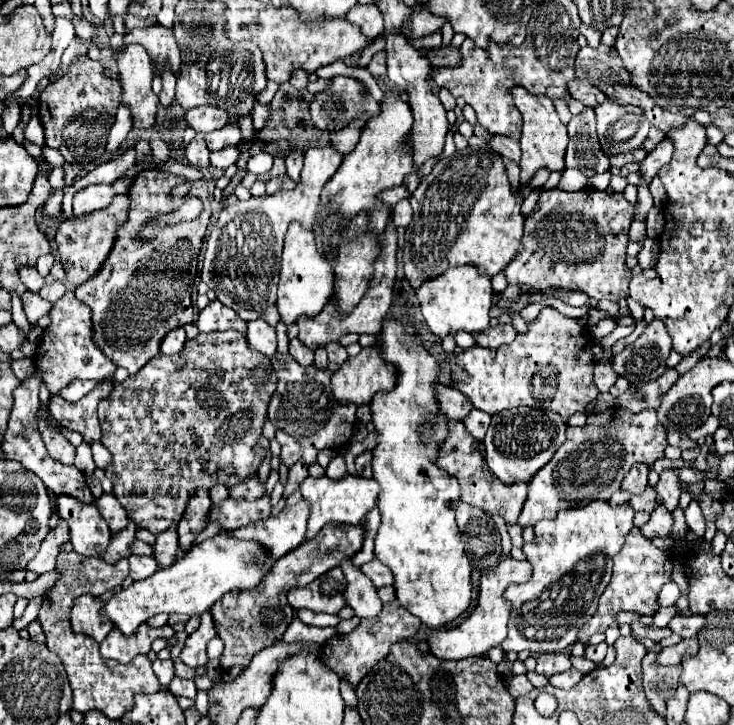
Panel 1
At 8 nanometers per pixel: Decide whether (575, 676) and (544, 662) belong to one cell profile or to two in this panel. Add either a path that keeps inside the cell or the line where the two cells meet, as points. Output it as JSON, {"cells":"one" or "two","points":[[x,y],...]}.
{"cells":"two","points":[[548,678],[551,678],[553,675],[556,675],[557,673],[568,671],[569,669],[571,669],[572,666]]}

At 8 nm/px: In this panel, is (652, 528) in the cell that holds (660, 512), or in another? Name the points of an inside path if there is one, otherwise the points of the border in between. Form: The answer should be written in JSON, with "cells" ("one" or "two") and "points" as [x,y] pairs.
{"cells":"one","points":[[659,520]]}

